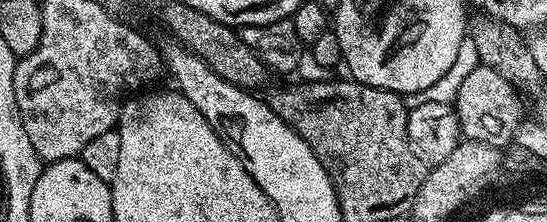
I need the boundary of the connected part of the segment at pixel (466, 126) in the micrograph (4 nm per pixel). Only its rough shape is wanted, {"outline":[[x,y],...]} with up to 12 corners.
{"outline":[[481,64],[454,109],[465,139],[504,148],[521,91]]}

